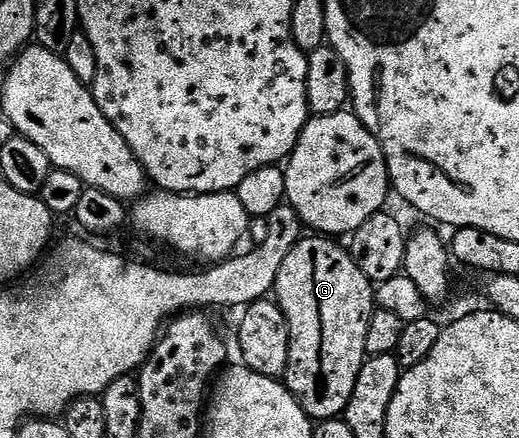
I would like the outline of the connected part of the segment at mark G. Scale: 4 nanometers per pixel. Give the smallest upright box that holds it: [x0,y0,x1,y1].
[273,237,377,421]

